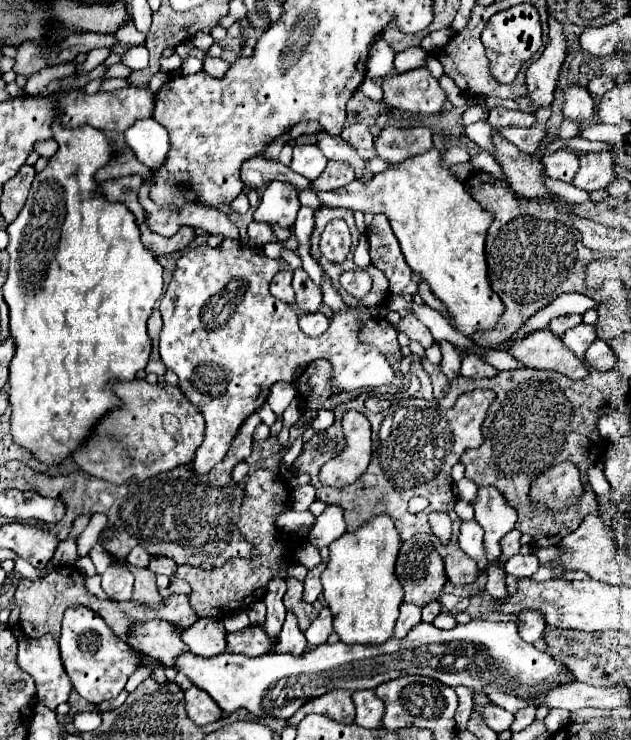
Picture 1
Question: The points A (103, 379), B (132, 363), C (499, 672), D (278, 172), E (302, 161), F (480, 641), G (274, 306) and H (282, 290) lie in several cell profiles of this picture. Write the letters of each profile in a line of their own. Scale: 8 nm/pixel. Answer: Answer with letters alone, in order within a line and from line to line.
A B
C F
D
E
G
H

